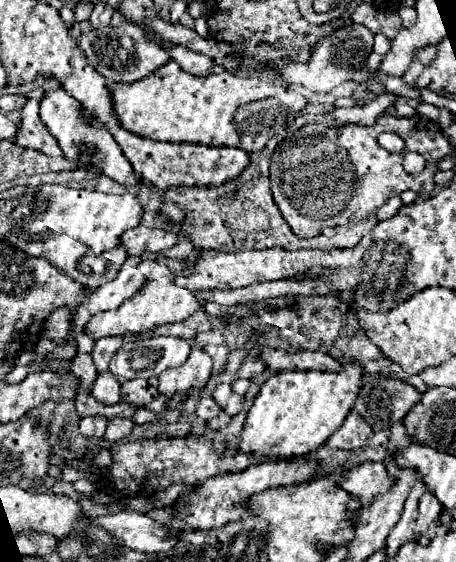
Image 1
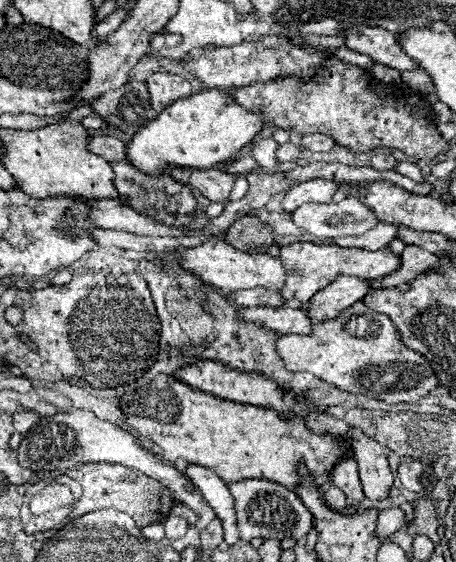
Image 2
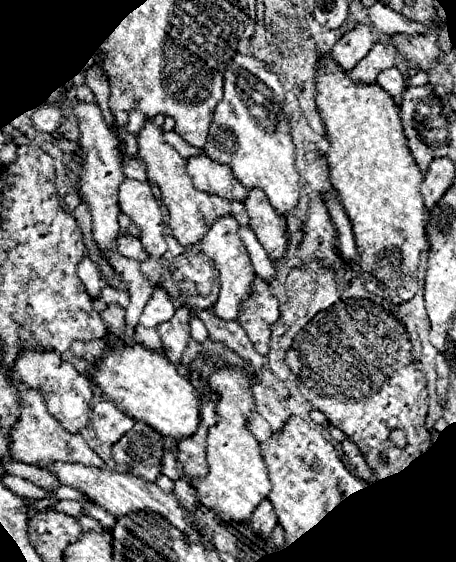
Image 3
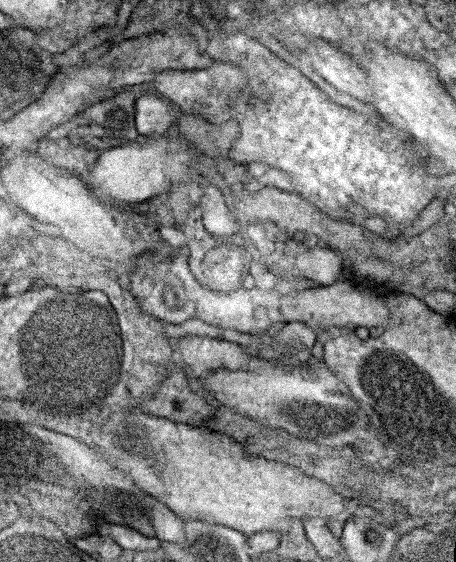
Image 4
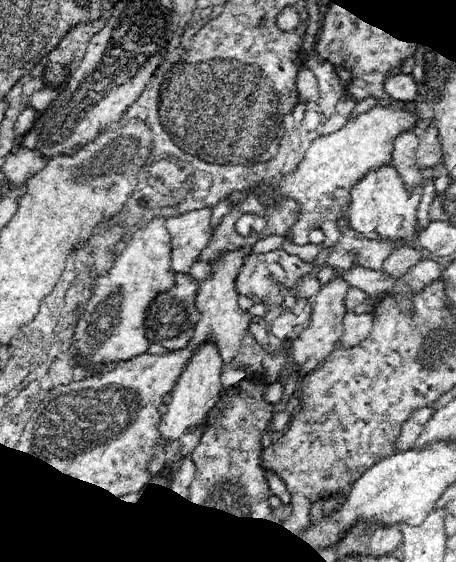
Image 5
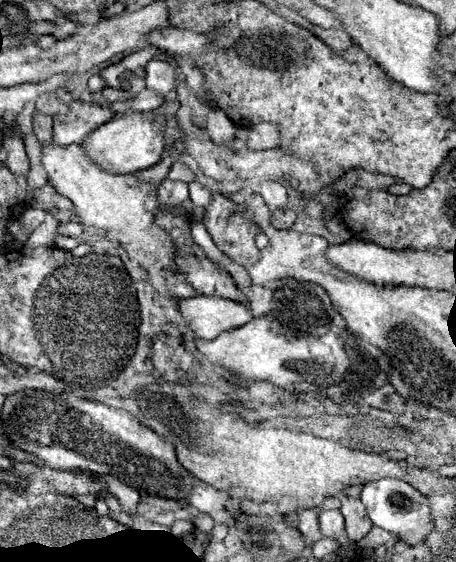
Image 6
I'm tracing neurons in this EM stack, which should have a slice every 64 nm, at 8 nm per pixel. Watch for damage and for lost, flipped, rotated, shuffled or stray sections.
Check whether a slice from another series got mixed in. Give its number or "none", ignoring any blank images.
none

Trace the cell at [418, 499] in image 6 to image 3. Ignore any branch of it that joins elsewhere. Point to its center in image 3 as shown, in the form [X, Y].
[331, 4]

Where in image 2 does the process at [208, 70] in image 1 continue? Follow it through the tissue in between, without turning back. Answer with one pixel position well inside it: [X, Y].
[215, 492]

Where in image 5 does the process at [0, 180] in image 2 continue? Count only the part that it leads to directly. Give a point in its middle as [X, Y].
[401, 86]

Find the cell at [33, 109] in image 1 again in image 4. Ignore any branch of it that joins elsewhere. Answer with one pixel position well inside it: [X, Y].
[317, 529]

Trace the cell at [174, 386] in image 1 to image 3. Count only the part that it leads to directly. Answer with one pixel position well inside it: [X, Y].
[130, 245]

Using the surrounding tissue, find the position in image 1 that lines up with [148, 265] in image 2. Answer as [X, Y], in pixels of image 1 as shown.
[299, 250]

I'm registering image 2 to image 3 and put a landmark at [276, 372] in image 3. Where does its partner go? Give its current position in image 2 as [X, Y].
[130, 260]

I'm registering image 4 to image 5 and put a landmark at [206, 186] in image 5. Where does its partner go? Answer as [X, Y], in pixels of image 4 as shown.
[147, 349]

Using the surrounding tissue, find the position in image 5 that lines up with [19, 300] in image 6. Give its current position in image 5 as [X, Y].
[258, 50]

